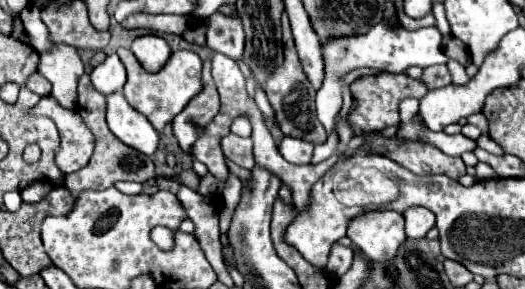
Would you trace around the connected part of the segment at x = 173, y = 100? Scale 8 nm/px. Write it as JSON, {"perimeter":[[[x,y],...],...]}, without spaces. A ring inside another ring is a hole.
{"perimeter":[[[119,48],[117,54],[127,68],[127,82],[123,86],[123,96],[137,112],[147,116],[147,120],[153,124],[157,132],[161,132],[163,126],[171,122],[189,104],[189,100],[201,90],[201,58],[191,50],[173,52],[169,56],[169,62],[161,68],[161,72],[147,72],[137,62],[131,50]]]}

